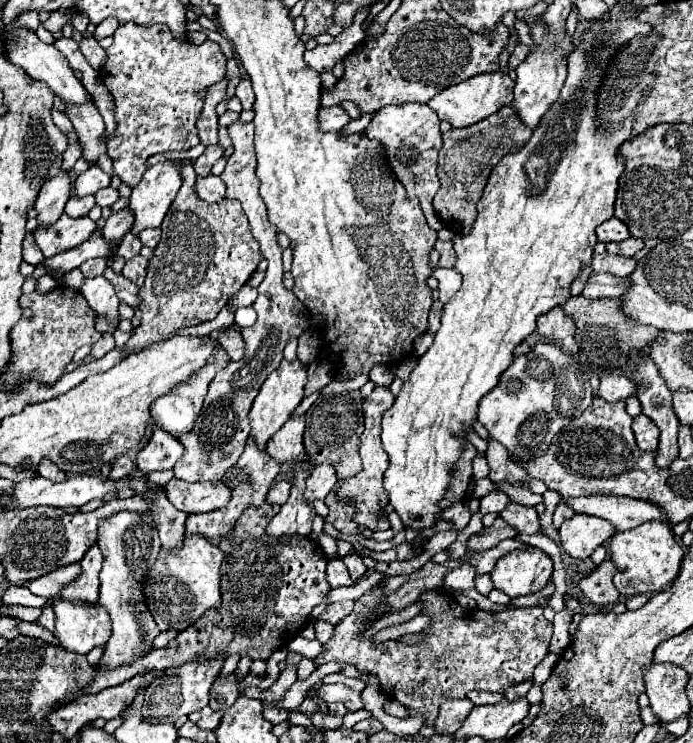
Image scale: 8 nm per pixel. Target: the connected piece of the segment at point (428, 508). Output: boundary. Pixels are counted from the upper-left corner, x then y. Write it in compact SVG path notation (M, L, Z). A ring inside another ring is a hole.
M616 5L612 11L610 11L610 17L606 17L604 21L598 21L598 23L590 23L582 35L580 35L580 41L578 41L578 49L568 57L568 77L566 77L566 83L560 91L560 99L554 103L554 107L550 107L550 111L542 117L542 123L540 127L532 133L530 141L516 153L510 153L506 155L506 159L502 159L494 171L490 173L488 177L488 183L484 187L484 193L482 193L482 199L478 201L478 217L476 217L476 223L474 223L474 229L464 235L464 237L454 237L454 251L458 255L458 261L454 265L454 269L462 275L462 287L458 289L456 297L444 305L444 313L442 313L442 327L438 329L436 337L434 337L434 343L432 347L418 359L418 365L416 369L412 371L410 375L410 381L404 383L400 395L396 397L394 405L384 413L382 417L382 447L384 451L388 453L388 469L384 473L384 489L388 493L388 501L390 505L394 507L394 511L400 515L402 523L404 523L404 529L406 531L416 531L416 539L412 541L412 547L414 549L424 549L426 545L426 537L424 533L434 529L434 525L440 521L440 501L446 497L446 491L450 489L450 483L454 479L454 473L456 473L456 461L462 457L466 445L470 443L468 441L468 433L474 429L474 421L476 421L476 409L478 409L478 403L484 395L488 395L500 381L500 375L512 365L514 361L514 349L524 343L524 339L536 329L536 319L544 313L548 313L550 309L558 307L560 303L566 303L566 299L570 299L570 285L572 281L580 275L582 267L584 265L590 265L592 261L592 255L594 255L594 245L598 243L598 235L596 235L596 227L600 223L604 223L606 219L614 217L614 201L616 201L616 189L618 189L618 177L622 175L624 171L624 163L620 159L620 145L630 137L630 131L632 131L632 123L634 119L628 117L622 125L622 129L618 129L616 133L606 133L606 135L598 135L596 133L596 125L594 125L594 105L596 105L596 91L600 87L600 81L606 73L606 65L610 63L610 59L616 55L616 49L622 47L622 43L630 41L634 35L646 35L650 33L650 25L646 23L638 23L636 21L636 11L640 11L642 7L636 7L636 9L626 9L622 5Z

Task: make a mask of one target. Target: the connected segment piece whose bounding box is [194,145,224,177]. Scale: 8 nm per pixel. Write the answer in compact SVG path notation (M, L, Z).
M212 145L212 147L206 147L206 151L194 161L194 171L198 177L206 177L210 175L210 169L212 165L222 157L224 149L220 145Z

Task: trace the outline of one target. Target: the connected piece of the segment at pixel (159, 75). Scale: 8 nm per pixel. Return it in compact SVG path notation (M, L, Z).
M124 23L114 33L114 43L106 49L108 59L100 69L100 77L114 95L116 103L116 135L108 141L108 155L114 163L114 173L128 185L136 187L144 175L146 159L154 153L166 151L188 151L200 143L196 121L202 113L204 91L210 83L226 77L226 57L218 43L206 39L202 45L192 45L190 41L178 41L166 31L166 27L138 27L136 23Z

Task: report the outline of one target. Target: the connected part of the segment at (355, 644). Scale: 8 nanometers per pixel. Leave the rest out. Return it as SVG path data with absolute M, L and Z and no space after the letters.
M372 587L366 595L362 595L354 611L342 619L342 623L336 625L334 637L324 645L324 651L314 659L316 665L322 665L326 661L340 661L350 663L362 673L374 673L380 679L382 691L386 697L394 697L400 705L404 705L410 713L410 717L424 717L424 725L434 725L438 717L438 707L448 699L464 699L470 691L482 689L482 691L506 691L512 685L524 683L532 679L534 667L548 655L550 639L552 639L552 623L544 619L542 607L524 607L524 609L506 609L500 613L490 613L482 609L470 609L464 611L454 597L438 591L426 591L426 595L420 595L424 601L422 613L432 615L432 625L428 627L430 635L416 645L402 645L396 641L384 641L384 643L372 643L372 639L358 639L358 633L366 629L364 621L370 619L378 611L380 601L380 589Z

